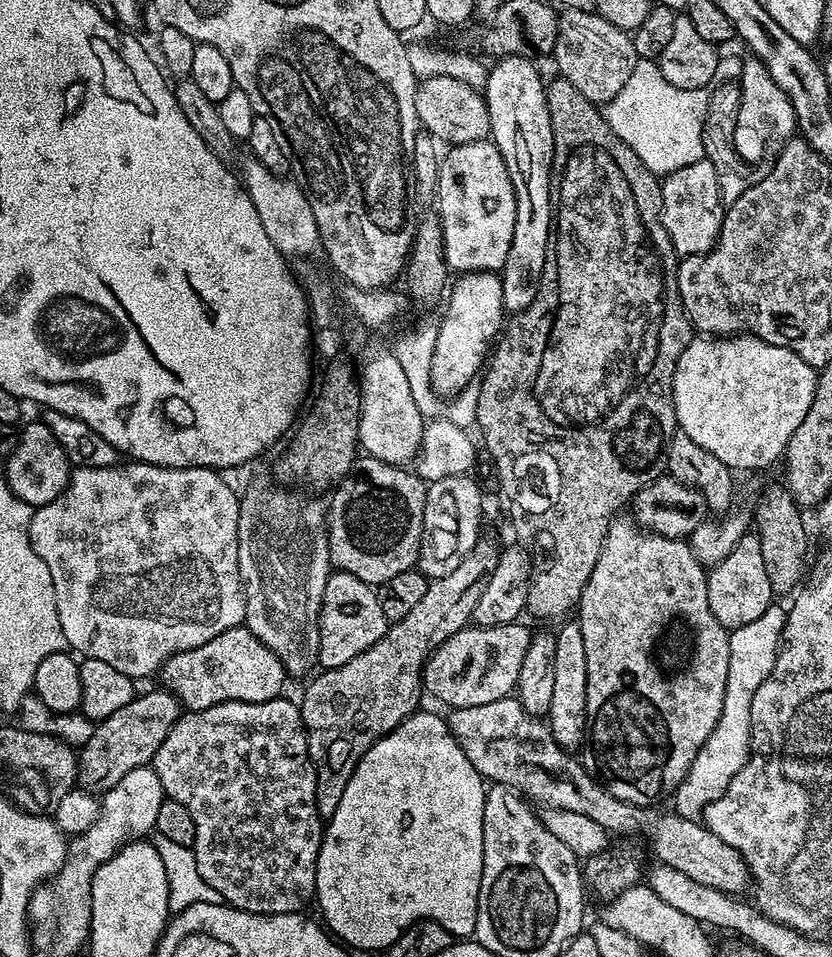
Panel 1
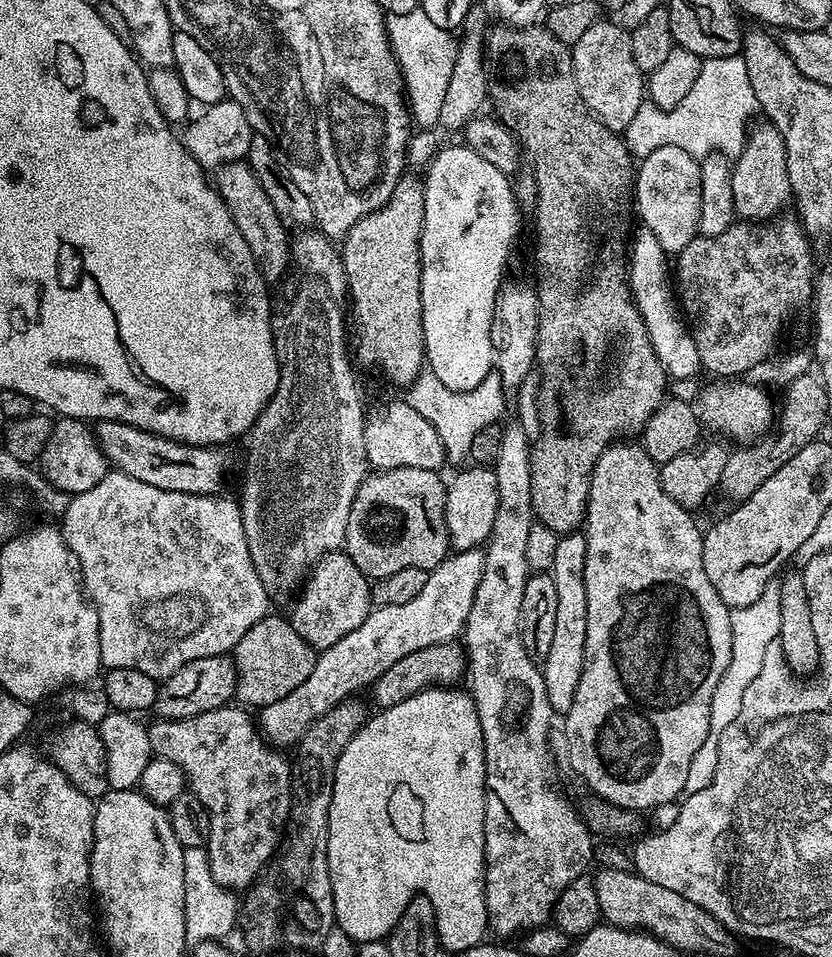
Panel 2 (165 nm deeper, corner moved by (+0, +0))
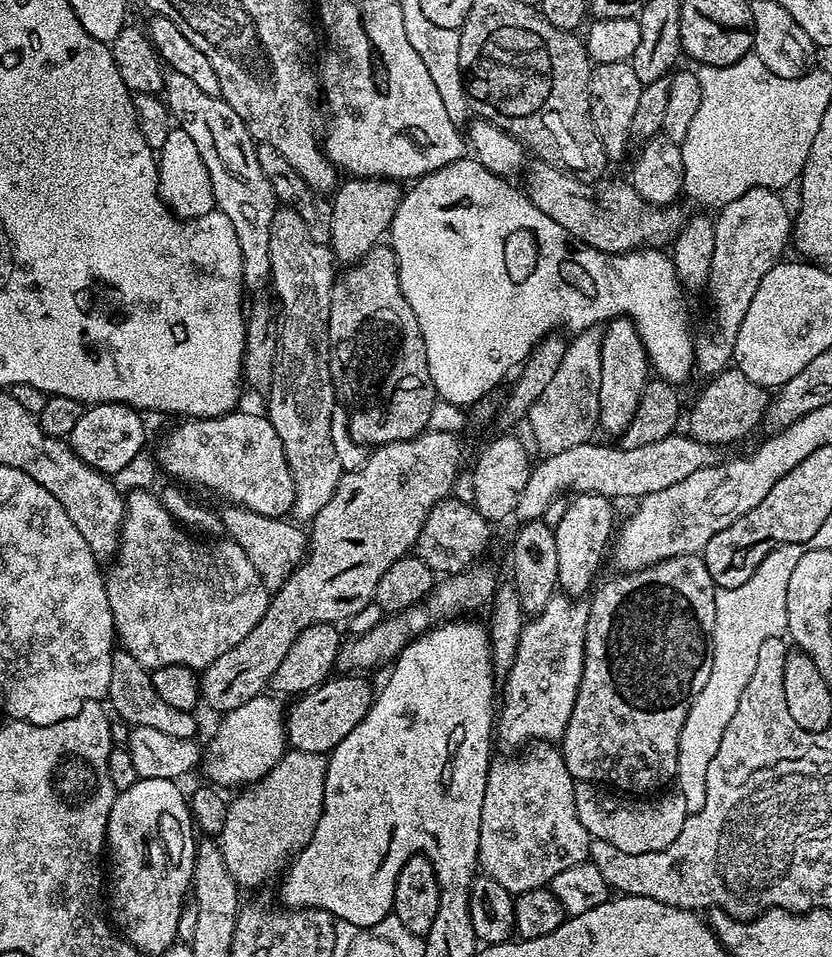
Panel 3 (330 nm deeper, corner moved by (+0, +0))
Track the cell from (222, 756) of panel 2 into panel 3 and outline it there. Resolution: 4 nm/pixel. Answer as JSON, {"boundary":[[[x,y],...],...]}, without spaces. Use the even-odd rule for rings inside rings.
{"boundary":[[[116,650],[112,653],[110,690],[106,700],[111,711],[115,715],[117,712],[128,726],[151,726],[154,730],[162,730],[162,734],[170,734],[175,740],[191,740],[197,735],[195,715],[192,712],[174,710],[174,706],[168,705],[160,697],[158,690],[154,690],[151,671],[143,668],[126,651]]]}

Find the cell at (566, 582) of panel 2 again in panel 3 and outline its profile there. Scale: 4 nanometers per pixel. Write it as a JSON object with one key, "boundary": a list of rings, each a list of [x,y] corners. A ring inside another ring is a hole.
{"boundary":[[[582,492],[573,495],[568,500],[566,514],[563,514],[562,520],[555,524],[554,542],[558,545],[558,588],[563,595],[584,598],[593,591],[597,583],[596,575],[604,564],[604,554],[607,550],[609,553],[610,545],[614,540],[614,529],[617,527],[616,512],[612,509],[612,504],[613,501],[609,497],[601,496],[599,492]]]}

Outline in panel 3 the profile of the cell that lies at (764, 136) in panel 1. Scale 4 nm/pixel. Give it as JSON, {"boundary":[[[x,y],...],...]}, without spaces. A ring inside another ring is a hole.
{"boundary":[[[752,188],[742,198],[719,209],[714,223],[714,258],[710,262],[706,291],[712,295],[714,332],[695,339],[695,371],[711,378],[724,371],[733,361],[734,342],[739,326],[748,312],[762,278],[782,260],[784,247],[789,247],[794,232],[794,216],[784,205],[779,191]]]}

